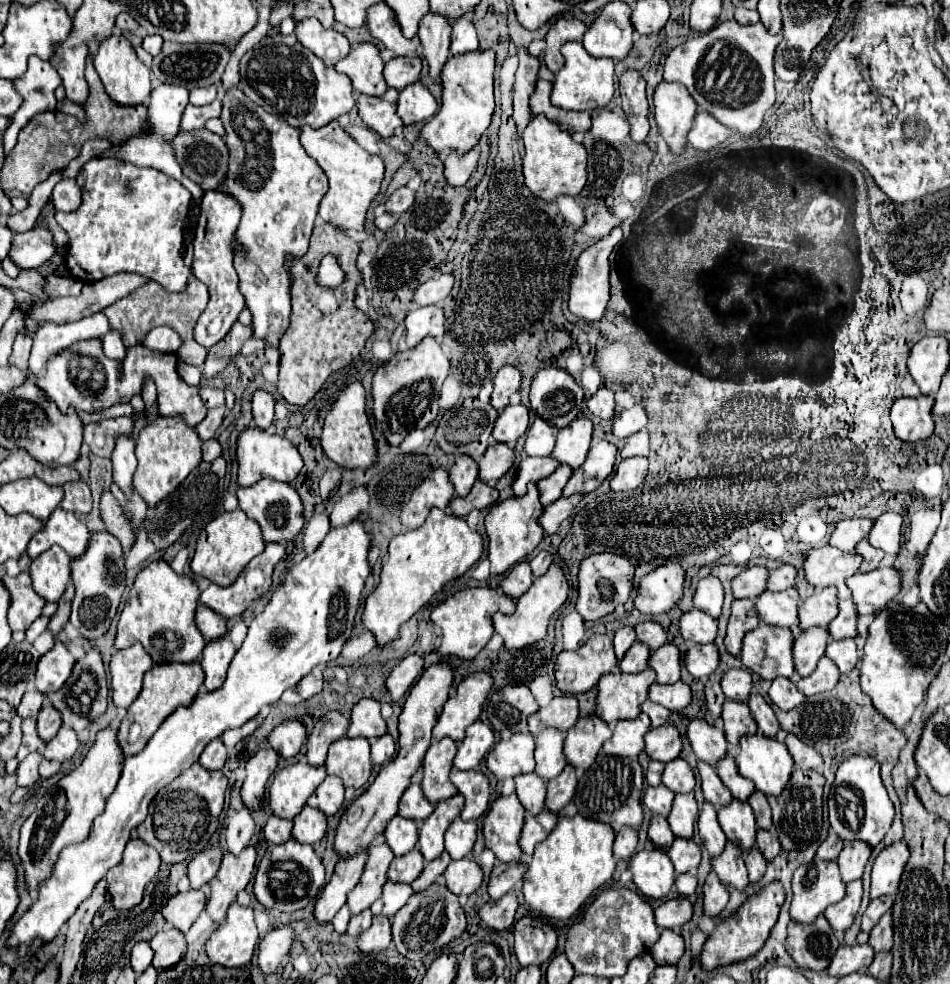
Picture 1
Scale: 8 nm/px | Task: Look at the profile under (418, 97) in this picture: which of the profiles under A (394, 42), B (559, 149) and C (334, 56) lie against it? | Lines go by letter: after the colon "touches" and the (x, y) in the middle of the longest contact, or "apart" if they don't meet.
A: apart
B: apart
C: apart

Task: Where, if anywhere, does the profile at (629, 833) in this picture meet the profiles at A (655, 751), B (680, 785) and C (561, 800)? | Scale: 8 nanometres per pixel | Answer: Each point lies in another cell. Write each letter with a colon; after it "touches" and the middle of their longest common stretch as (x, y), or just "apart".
A: apart
B: apart
C: apart

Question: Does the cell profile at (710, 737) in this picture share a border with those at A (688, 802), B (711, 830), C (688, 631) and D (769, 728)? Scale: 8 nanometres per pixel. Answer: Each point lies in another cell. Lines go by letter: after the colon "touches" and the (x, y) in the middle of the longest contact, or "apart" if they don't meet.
A: apart
B: apart
C: apart
D: apart

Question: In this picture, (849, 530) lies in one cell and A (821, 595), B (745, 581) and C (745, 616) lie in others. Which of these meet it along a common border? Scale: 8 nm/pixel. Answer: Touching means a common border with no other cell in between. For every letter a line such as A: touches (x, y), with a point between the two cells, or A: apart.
A: apart
B: apart
C: apart

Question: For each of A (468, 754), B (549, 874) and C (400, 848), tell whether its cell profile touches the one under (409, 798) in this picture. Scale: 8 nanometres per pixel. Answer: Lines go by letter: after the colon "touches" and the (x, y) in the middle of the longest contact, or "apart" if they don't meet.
A: apart
B: apart
C: touches (408, 818)

